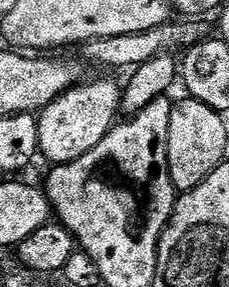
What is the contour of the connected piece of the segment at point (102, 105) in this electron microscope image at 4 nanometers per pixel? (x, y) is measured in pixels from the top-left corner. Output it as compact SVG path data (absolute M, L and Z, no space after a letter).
M88 81L60 94L37 114L38 152L50 160L51 166L67 165L80 159L80 155L88 155L88 151L92 151L116 124L114 116L119 116L122 104L120 85L114 81Z

